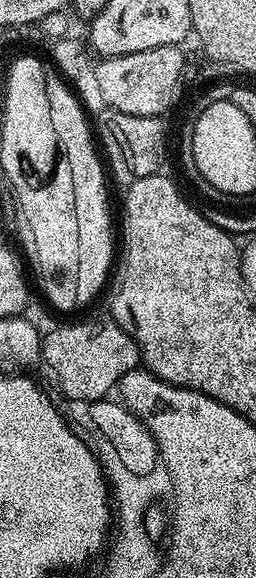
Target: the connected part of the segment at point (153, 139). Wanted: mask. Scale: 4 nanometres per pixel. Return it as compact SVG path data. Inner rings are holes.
M103 110L99 124L97 120L97 140L114 183L116 180L120 186L126 186L146 176L156 175L162 169L159 167L167 152L167 128L163 122L163 116L138 116Z

